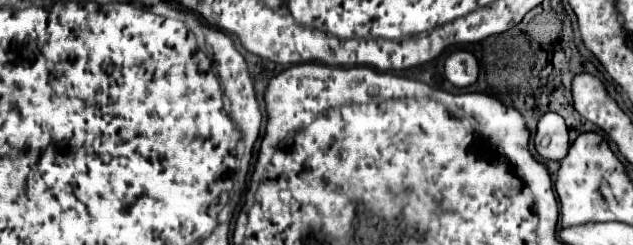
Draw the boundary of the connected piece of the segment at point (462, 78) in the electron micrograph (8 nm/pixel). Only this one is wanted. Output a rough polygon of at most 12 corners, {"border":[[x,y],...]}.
{"border":[[455,51],[445,75],[455,87],[469,87],[479,77],[477,57]]}

